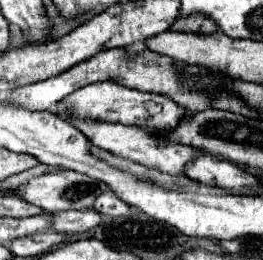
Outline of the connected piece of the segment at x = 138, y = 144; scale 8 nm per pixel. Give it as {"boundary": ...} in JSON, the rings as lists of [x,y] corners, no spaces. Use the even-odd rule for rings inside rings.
{"boundary":[[[72,120],[74,126],[78,126],[86,136],[88,140],[98,146],[98,148],[104,148],[112,154],[118,154],[122,158],[128,158],[132,162],[138,162],[138,164],[144,164],[148,168],[154,168],[154,170],[160,170],[160,172],[166,172],[166,174],[182,174],[184,172],[184,166],[198,158],[202,152],[192,148],[192,146],[182,146],[182,144],[174,144],[174,142],[166,142],[166,144],[158,144],[158,134],[152,134],[152,132],[146,132],[138,126],[124,126],[124,124],[110,124],[110,122],[96,122],[96,120]]]}

